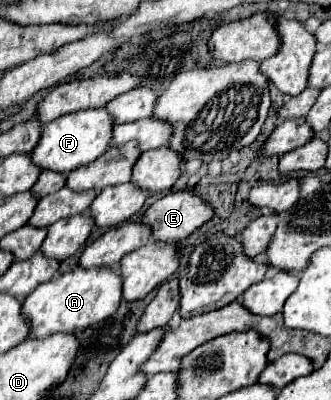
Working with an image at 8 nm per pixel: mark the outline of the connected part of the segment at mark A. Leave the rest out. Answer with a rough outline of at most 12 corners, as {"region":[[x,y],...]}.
{"region":[[74,267],[24,301],[30,339],[78,333],[122,299],[110,267]]}

